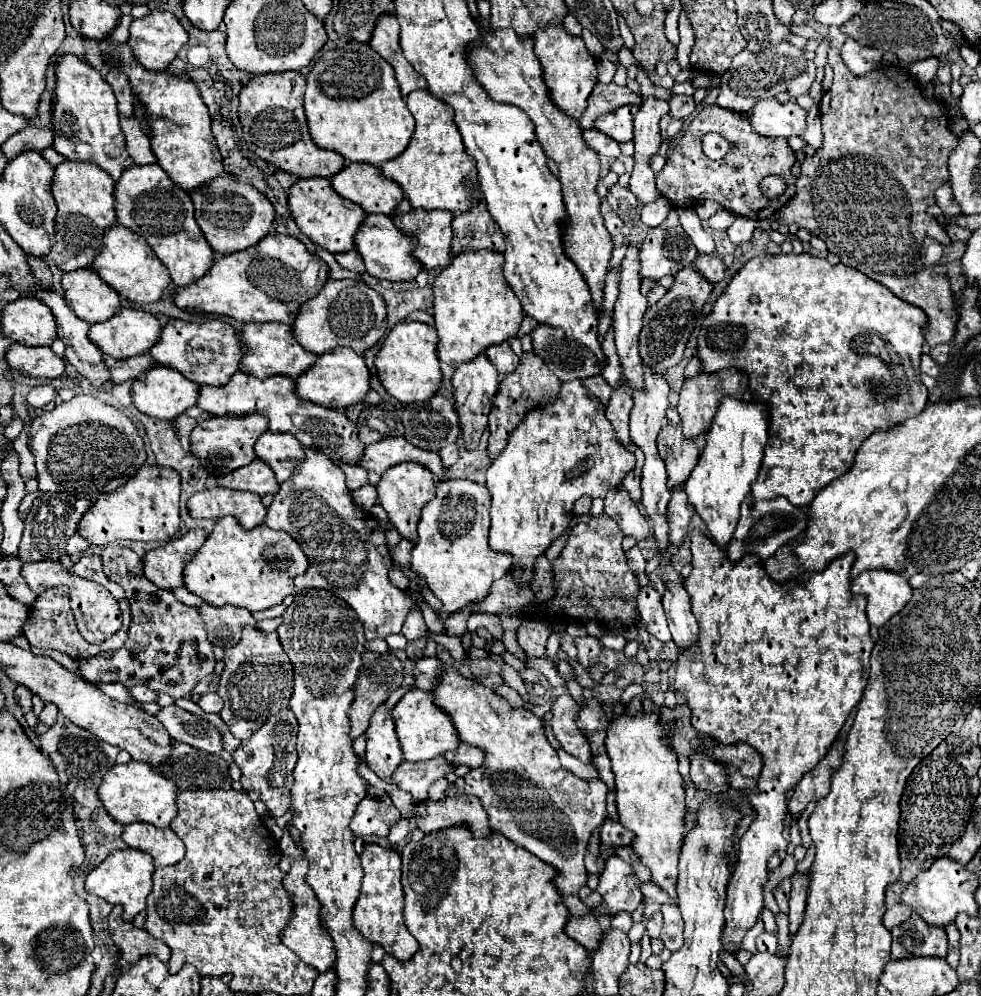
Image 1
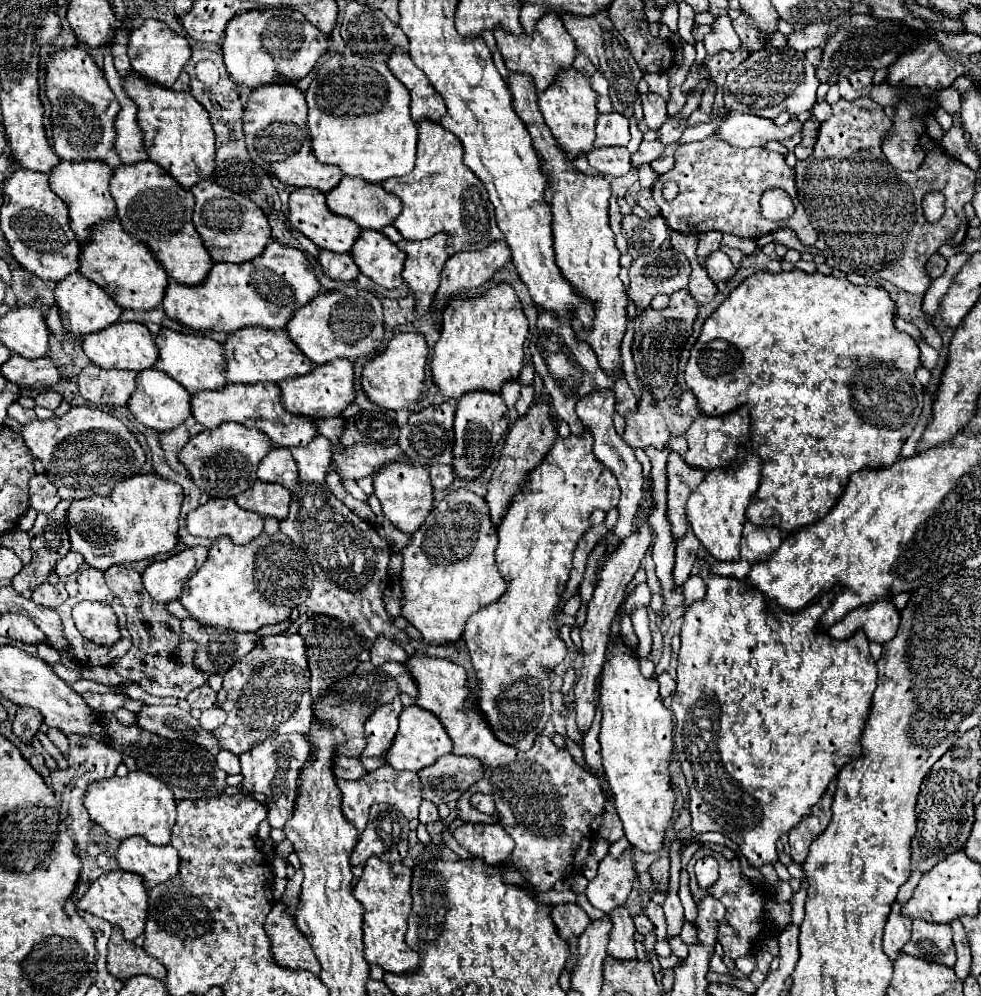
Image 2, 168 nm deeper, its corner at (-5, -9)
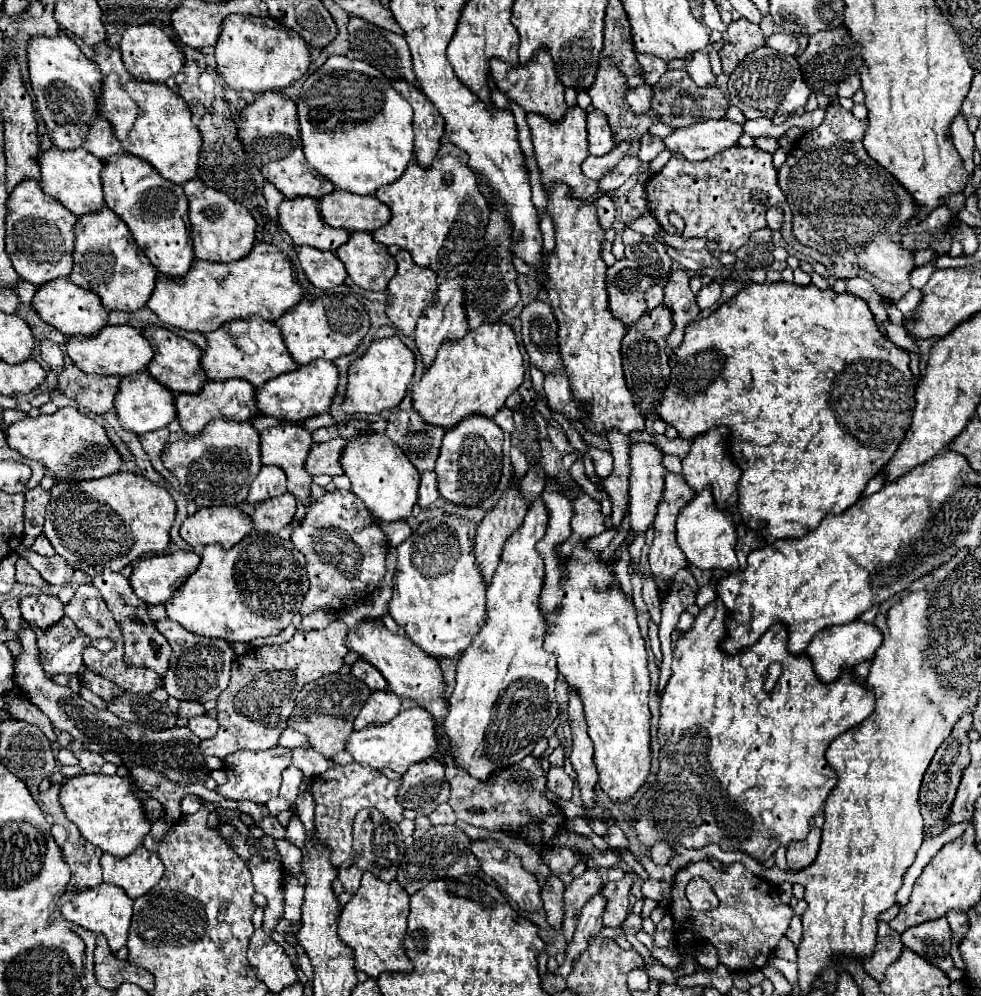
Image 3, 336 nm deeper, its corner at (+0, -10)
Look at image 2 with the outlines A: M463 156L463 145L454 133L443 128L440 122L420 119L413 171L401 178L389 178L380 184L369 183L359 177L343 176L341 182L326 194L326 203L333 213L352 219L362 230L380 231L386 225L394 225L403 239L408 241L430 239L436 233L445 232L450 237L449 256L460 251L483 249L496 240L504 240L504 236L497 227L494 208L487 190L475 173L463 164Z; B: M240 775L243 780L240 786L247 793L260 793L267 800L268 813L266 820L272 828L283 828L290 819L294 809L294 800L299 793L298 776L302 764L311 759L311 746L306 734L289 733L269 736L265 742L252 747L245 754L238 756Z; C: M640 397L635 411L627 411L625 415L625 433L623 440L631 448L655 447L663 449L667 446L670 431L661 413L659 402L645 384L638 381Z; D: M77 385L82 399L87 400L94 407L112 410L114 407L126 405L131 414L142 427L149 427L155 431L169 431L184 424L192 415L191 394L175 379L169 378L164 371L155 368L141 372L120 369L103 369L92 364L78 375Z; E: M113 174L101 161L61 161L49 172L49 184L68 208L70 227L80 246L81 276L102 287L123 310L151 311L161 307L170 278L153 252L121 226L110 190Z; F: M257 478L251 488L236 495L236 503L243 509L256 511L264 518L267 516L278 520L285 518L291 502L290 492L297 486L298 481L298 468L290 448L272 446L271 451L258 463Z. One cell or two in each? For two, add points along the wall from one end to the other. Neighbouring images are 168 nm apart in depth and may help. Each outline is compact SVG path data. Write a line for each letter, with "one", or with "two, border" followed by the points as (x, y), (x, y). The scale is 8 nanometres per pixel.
A: two, border (380, 183), (400, 200), (401, 210), (392, 224)
B: one
C: one
D: two, border (138, 372), (134, 389), (126, 404)
E: two, border (117, 218), (96, 225), (92, 229), (92, 235), (85, 244), (82, 253)
F: two, border (258, 479), (279, 482), (290, 491)

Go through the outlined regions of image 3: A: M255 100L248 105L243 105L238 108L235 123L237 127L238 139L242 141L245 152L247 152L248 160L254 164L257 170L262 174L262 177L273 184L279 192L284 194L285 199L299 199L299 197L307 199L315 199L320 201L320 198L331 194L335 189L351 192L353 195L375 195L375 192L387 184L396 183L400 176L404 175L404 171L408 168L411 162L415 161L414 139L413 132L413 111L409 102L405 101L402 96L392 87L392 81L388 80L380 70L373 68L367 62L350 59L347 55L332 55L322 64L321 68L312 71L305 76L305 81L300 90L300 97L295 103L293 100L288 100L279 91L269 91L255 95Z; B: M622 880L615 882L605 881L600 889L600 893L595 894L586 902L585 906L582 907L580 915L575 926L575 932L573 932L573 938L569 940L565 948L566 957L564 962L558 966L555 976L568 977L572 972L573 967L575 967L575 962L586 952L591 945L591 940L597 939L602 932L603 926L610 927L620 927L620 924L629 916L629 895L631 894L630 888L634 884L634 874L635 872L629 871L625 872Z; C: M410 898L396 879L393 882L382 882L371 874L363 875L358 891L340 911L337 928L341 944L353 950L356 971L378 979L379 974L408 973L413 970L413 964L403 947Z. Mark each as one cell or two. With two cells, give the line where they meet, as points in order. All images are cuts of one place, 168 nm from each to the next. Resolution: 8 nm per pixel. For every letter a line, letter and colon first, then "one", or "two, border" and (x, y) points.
A: two, border (297, 103), (296, 112), (300, 142), (305, 159), (335, 188)
B: two, border (598, 893), (605, 900), (605, 906), (600, 916), (603, 925)
C: one

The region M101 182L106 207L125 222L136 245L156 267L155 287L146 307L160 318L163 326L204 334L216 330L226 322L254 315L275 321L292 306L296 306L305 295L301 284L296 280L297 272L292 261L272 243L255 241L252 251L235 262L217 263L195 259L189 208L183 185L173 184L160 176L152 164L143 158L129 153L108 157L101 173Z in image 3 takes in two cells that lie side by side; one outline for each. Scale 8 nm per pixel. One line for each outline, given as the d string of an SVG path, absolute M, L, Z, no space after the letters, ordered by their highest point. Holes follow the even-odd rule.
M129 153L114 154L106 159L101 182L106 207L125 222L136 245L150 259L157 273L169 278L186 275L195 254L183 185L166 180L148 161Z
M255 241L252 251L235 262L195 259L188 273L178 278L157 273L146 307L160 318L163 326L200 334L216 330L226 322L254 315L275 321L305 295L296 280L296 273L292 261L280 248L272 243Z

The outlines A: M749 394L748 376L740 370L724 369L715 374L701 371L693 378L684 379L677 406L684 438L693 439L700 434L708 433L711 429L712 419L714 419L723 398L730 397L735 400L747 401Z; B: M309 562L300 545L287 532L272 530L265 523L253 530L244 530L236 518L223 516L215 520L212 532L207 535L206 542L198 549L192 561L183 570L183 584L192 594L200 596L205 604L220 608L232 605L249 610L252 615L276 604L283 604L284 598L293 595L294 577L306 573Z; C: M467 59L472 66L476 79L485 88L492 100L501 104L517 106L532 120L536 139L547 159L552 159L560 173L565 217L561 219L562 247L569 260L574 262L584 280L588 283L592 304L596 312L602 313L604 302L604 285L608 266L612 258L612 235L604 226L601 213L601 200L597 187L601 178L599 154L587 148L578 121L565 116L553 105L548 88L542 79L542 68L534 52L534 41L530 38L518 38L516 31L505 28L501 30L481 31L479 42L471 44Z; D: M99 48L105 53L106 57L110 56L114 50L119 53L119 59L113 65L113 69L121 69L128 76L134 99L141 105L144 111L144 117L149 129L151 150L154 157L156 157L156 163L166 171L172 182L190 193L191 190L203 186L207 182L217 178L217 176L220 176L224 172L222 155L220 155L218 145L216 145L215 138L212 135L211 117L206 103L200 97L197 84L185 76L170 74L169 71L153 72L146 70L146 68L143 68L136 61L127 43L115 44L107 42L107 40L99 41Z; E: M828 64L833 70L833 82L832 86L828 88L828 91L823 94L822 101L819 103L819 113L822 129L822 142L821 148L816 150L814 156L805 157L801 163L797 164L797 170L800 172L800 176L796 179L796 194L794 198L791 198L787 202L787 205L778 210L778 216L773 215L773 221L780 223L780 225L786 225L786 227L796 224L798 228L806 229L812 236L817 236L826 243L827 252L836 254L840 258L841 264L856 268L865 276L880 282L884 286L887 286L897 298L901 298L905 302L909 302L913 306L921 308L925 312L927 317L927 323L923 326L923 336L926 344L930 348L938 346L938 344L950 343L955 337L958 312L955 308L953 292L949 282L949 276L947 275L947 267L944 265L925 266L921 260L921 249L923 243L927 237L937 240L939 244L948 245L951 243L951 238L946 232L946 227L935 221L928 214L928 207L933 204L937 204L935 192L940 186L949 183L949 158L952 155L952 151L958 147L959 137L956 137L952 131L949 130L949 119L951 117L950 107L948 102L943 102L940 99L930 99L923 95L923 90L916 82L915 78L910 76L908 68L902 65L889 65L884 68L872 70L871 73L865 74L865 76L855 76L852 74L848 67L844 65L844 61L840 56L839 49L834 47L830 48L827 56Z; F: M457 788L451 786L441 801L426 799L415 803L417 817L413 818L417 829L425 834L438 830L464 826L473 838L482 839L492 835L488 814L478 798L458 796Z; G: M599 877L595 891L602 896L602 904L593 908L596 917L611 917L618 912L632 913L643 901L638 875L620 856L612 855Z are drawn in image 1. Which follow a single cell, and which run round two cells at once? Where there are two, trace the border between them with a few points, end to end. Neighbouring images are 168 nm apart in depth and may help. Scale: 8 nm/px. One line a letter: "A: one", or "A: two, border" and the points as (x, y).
A: one
B: one
C: one
D: one
E: one
F: one
G: one

